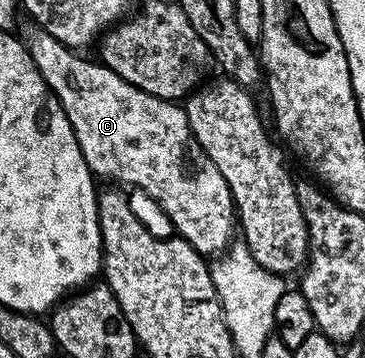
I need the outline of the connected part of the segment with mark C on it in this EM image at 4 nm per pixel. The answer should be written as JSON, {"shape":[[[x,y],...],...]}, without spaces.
{"shape":[[[28,24],[24,33],[22,32],[24,46],[30,51],[42,79],[58,99],[62,111],[66,111],[70,127],[90,172],[97,178],[105,177],[108,183],[121,181],[116,183],[141,189],[150,200],[160,204],[161,211],[176,228],[173,230],[185,241],[190,242],[200,254],[223,253],[234,237],[232,192],[226,179],[222,179],[222,171],[214,167],[214,159],[210,159],[210,155],[202,151],[198,139],[192,134],[188,116],[184,114],[183,108],[175,101],[163,101],[154,95],[143,93],[138,87],[126,83],[126,79],[110,71],[110,67],[106,67],[99,60],[87,61],[86,58],[80,57],[84,55],[75,49],[69,49],[39,25]]]}

